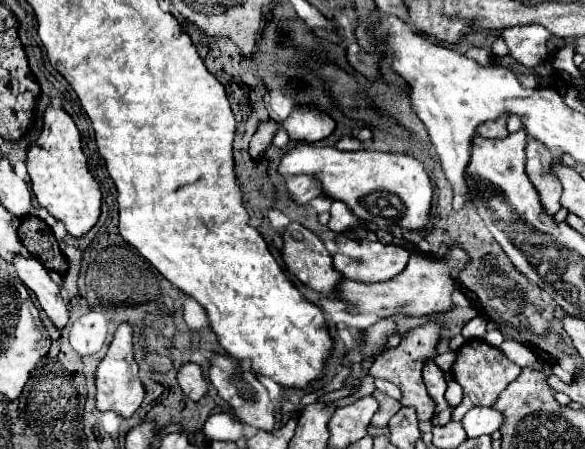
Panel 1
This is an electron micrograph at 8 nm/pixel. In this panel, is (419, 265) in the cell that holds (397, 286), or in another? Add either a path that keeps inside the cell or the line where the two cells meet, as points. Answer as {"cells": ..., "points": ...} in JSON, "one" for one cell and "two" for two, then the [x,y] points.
{"cells":"one","points":[[407,278]]}

